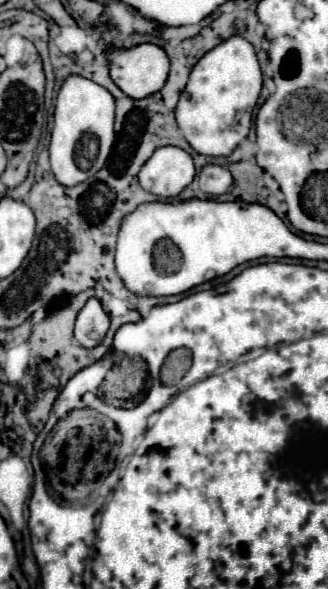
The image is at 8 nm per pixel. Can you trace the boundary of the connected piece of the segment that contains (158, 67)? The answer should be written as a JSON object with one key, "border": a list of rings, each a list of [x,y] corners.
{"border":[[[143,43],[127,51],[111,49],[107,57],[115,85],[133,99],[151,97],[167,81],[169,59],[157,45]]]}

